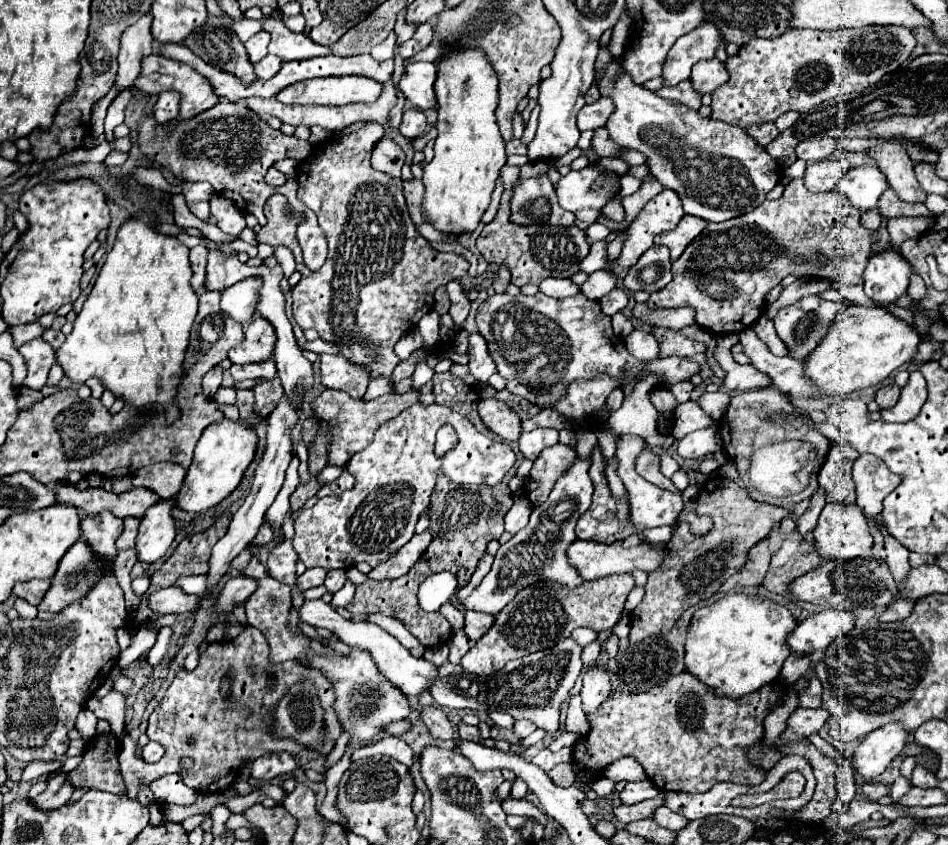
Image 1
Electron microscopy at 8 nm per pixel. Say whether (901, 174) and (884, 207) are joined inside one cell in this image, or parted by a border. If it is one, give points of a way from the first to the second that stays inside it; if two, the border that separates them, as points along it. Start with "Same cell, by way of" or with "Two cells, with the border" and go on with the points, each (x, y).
Two cells, with the border (889, 188), (892, 188), (896, 192), (896, 195), (898, 195), (898, 197), (902, 201), (908, 203), (925, 203)

